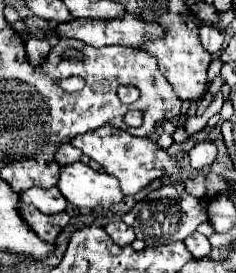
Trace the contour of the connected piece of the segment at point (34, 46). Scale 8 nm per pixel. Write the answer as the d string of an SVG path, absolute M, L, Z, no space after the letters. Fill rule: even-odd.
M36 38L26 40L26 52L28 52L30 62L34 62L34 66L38 66L44 60L44 56L48 54L48 50L50 50L48 40L36 40Z

